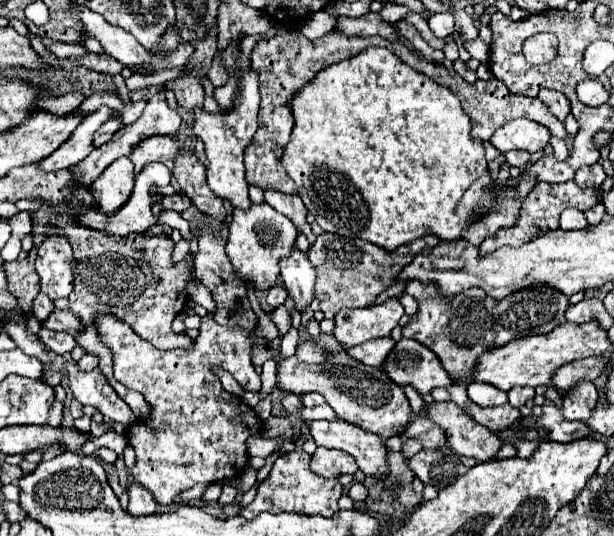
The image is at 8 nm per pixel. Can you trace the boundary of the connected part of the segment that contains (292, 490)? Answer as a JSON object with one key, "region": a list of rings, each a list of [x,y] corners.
{"region":[[[294,450],[282,454],[276,464],[272,466],[270,476],[260,484],[256,498],[240,508],[242,518],[256,518],[260,512],[268,510],[272,514],[278,512],[296,512],[296,514],[320,514],[320,516],[334,516],[338,512],[338,500],[342,496],[342,486],[336,478],[322,478],[310,472],[310,454],[304,450]]]}

